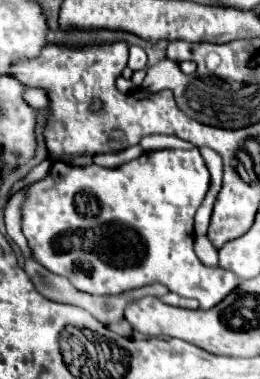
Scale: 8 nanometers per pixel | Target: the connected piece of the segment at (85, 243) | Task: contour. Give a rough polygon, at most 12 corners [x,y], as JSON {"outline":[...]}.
{"outline":[[196,147],[28,187],[32,259],[80,291],[240,279],[192,249]]}

